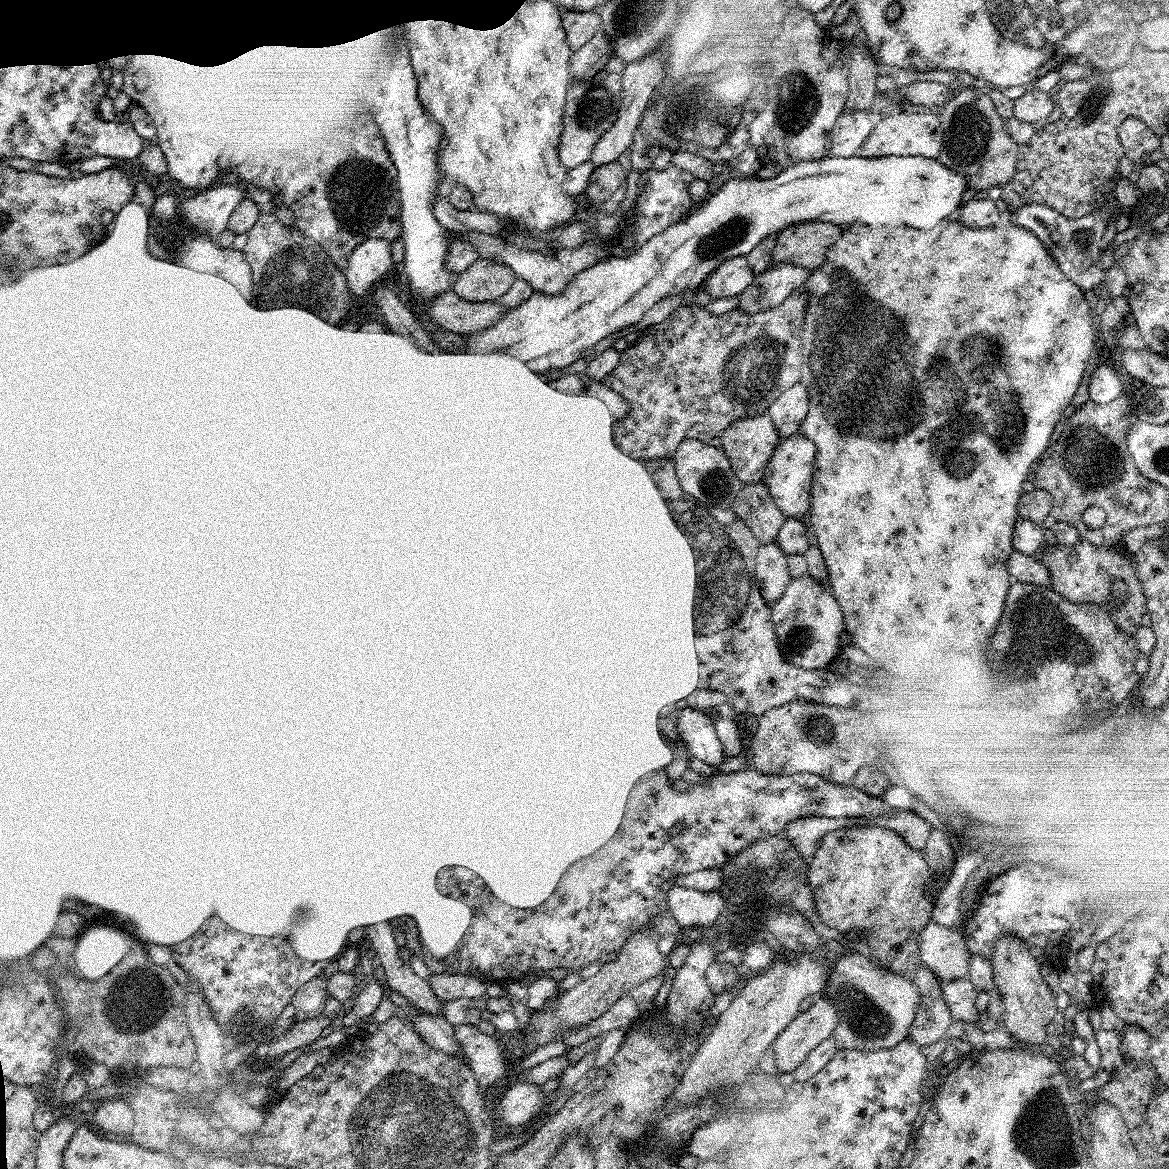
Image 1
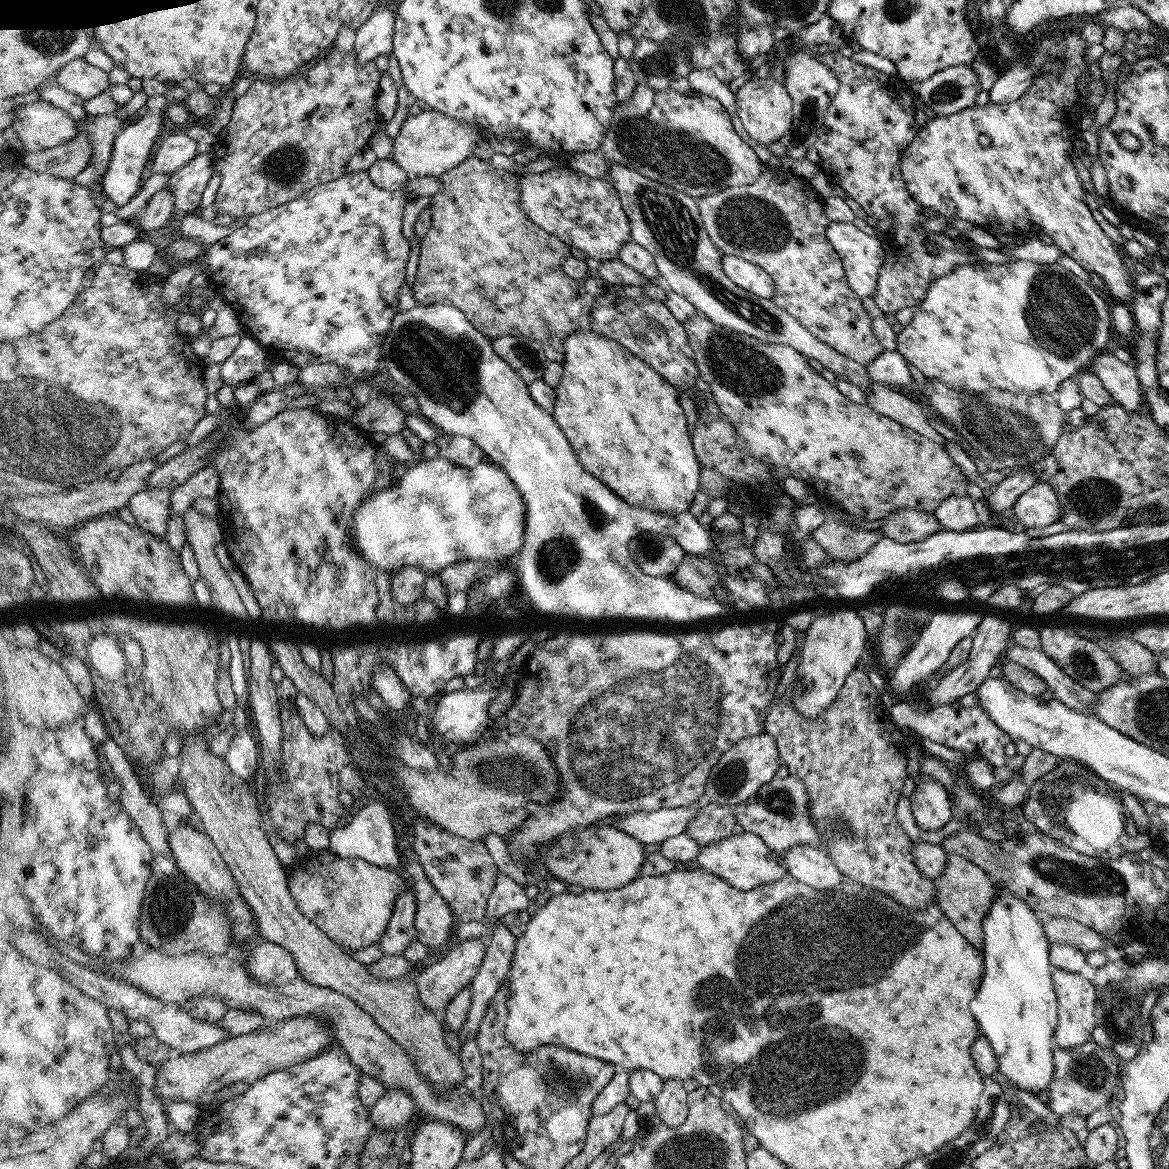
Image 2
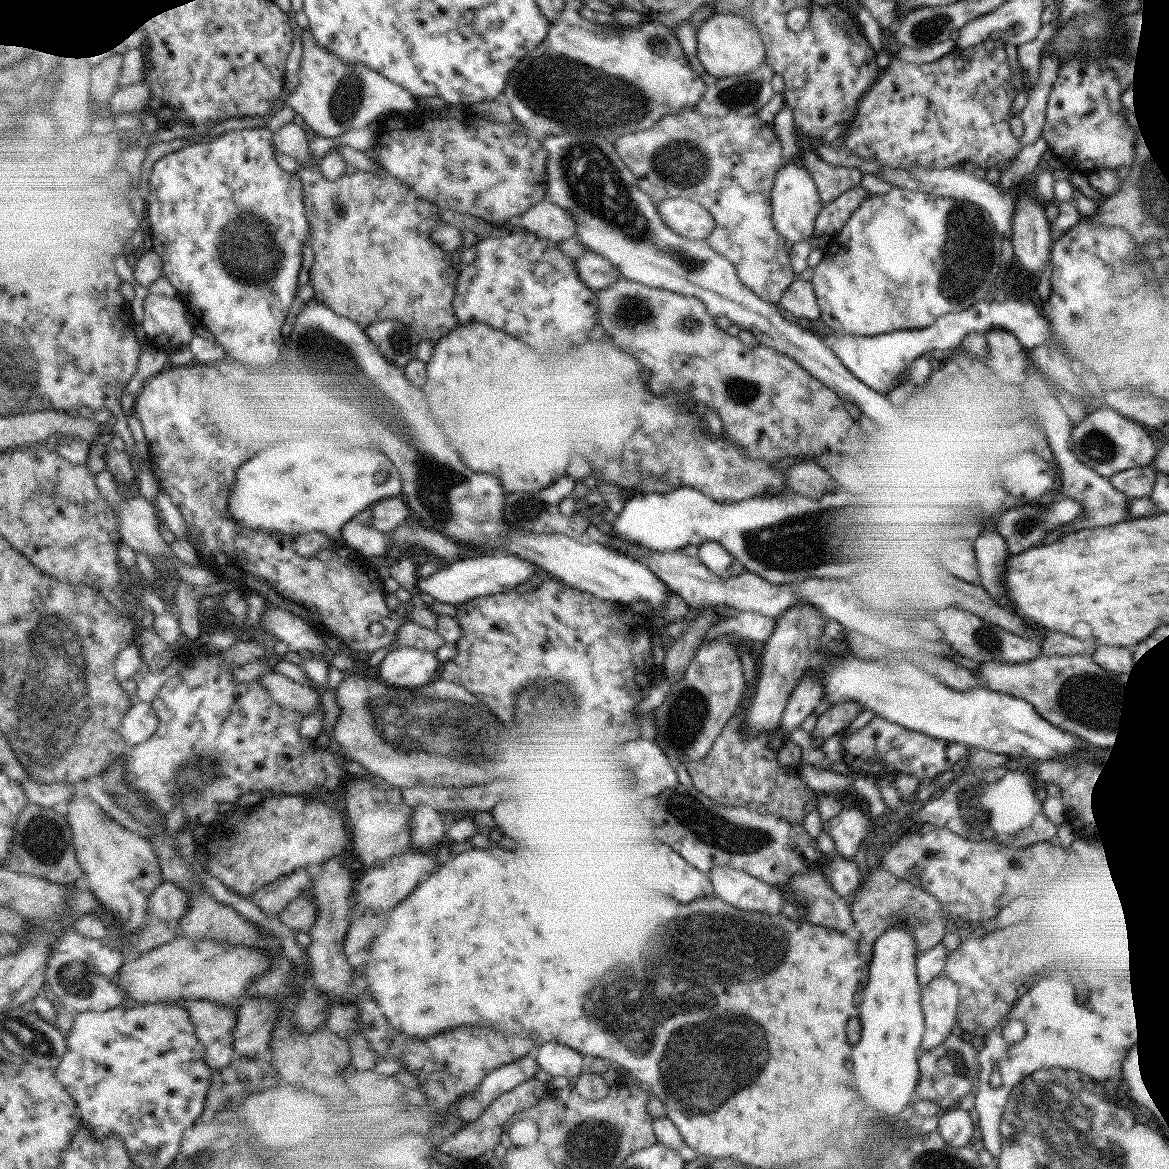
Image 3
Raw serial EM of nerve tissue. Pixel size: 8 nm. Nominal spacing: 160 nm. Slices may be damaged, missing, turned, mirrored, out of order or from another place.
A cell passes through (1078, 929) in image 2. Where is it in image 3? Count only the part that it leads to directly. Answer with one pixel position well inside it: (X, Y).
(880, 903)

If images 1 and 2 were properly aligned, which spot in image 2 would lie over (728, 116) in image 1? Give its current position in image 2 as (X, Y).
(1068, 807)

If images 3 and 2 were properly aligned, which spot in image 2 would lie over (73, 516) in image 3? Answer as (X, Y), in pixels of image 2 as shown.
(151, 578)

